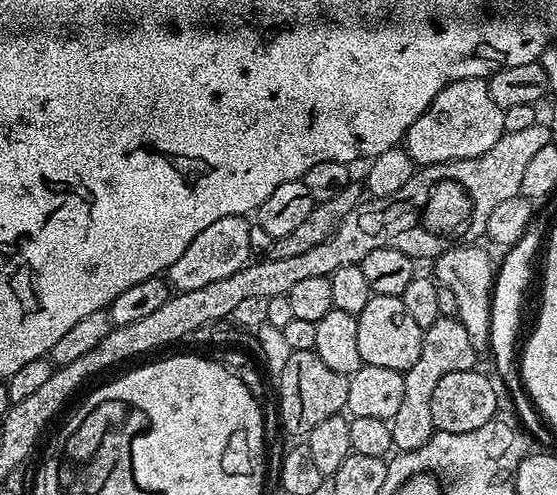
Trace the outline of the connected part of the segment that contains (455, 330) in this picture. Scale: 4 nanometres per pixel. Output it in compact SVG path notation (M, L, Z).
M440 316L434 326L424 329L422 354L418 354L418 362L414 362L414 366L410 366L410 370L404 373L402 406L398 406L398 414L390 421L392 442L400 452L418 450L432 437L434 429L430 418L430 397L434 395L438 381L451 372L475 369L476 356L478 350L470 342L466 326L462 326L456 316Z

